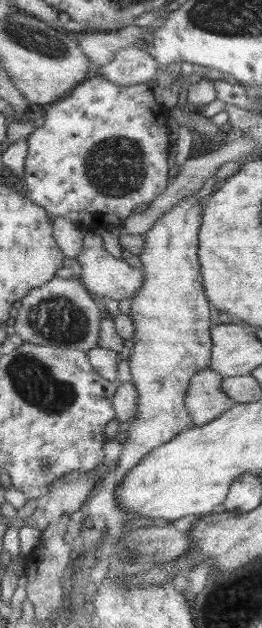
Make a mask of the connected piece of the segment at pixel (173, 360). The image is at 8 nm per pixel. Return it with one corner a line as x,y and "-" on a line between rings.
196,193
187,195
166,213
162,213
153,226
143,233
145,246
138,256
142,263
142,286
132,296
132,308
128,317
134,325
134,349
130,359
130,369
134,380
134,389
138,393
137,416
132,419
128,428
127,442
116,461
116,477
123,478
142,457
147,456
154,448
168,443
175,435
191,427
194,423
187,412
185,398
191,377
201,369
211,365
212,338
210,337
211,320
208,299
204,295
200,263
198,263
198,232
202,221
203,210

